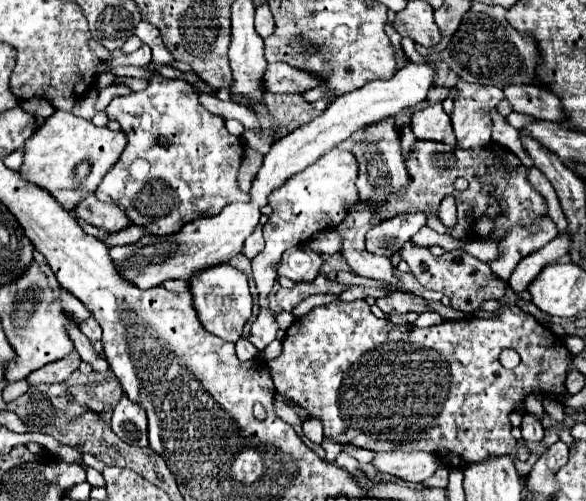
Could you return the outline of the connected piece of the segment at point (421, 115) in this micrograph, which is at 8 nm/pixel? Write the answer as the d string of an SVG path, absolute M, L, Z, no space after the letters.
M440 103L426 107L422 111L416 111L412 115L412 131L414 131L416 139L426 139L426 141L430 139L430 141L456 145L450 117L444 113Z

